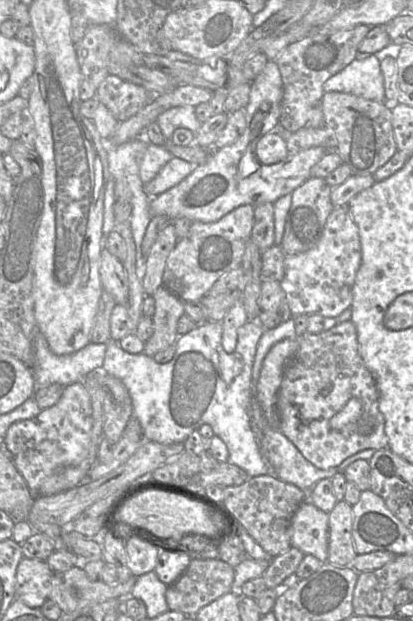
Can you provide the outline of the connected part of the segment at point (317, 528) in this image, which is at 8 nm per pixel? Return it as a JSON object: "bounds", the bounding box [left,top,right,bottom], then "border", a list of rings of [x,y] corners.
{"bounds":[291,501,329,562],"border":[[[304,501],[292,518],[291,546],[299,549],[305,555],[311,554],[321,562],[328,558],[328,525],[329,514],[323,512],[310,501]]]}

